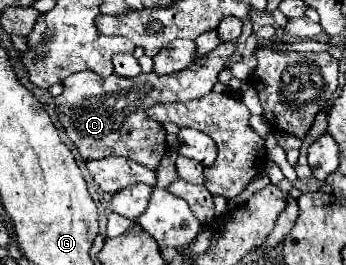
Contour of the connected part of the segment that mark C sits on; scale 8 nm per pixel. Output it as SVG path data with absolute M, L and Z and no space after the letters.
M222 42L216 50L202 56L190 68L168 76L140 74L128 80L116 74L104 78L90 70L72 74L62 82L64 92L54 100L60 122L84 160L124 156L142 166L158 166L166 154L166 132L160 122L146 118L146 109L160 102L186 102L208 94L218 82L220 70L224 70L236 48L238 42Z

